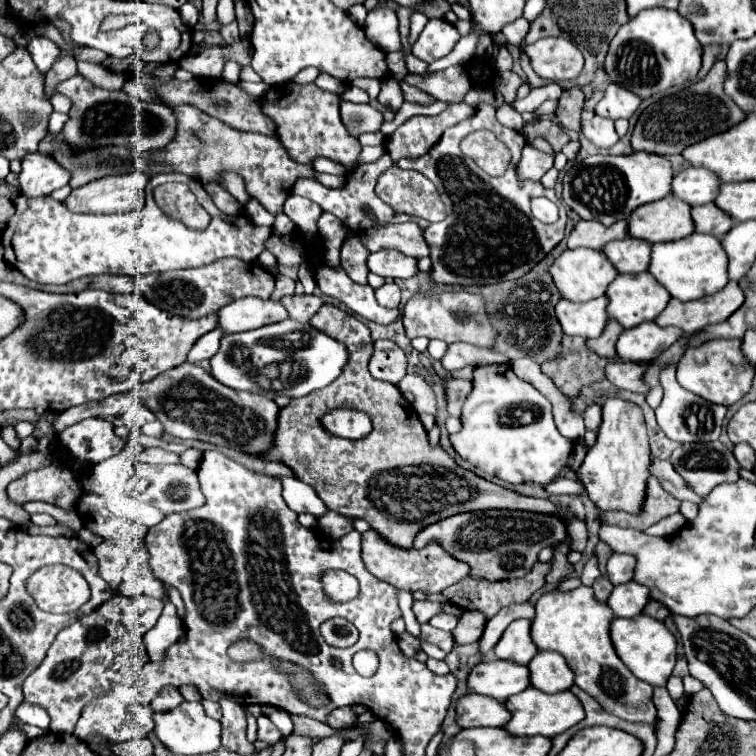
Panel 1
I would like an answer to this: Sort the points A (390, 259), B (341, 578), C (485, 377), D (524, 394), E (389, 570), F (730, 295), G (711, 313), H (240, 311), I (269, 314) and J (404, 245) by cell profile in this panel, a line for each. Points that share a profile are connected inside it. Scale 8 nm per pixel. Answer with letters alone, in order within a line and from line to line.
A
B
C D
E
F G
H I
J

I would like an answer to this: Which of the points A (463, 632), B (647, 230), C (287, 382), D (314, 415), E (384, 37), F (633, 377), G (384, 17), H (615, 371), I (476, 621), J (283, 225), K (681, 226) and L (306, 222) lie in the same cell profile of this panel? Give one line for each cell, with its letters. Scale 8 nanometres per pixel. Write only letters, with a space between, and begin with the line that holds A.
A I
B K
C
D
E G
F H
J
L

